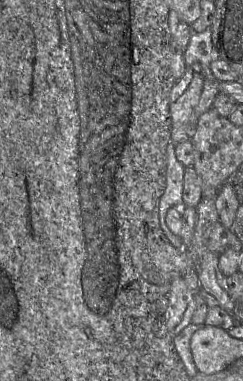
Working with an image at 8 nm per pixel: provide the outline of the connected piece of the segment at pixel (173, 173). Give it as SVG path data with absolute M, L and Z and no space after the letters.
M170 142L167 148L166 188L159 202L159 219L162 230L169 230L165 220L168 210L176 206L184 206L184 174L185 166L176 158L175 145Z

